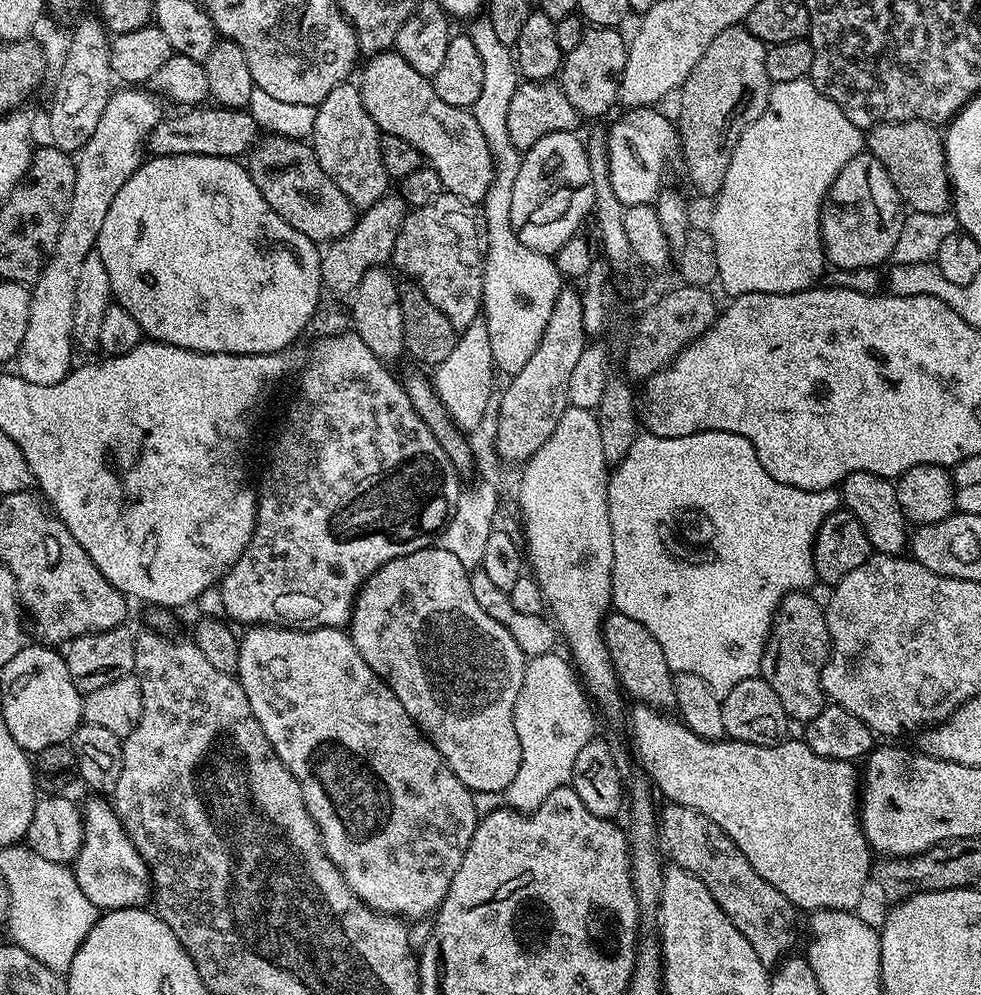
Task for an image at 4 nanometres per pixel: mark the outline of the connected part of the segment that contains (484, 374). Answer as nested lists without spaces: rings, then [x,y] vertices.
[[[477,318],[474,322],[470,322],[470,326],[459,329],[456,341],[454,342],[454,350],[450,350],[446,362],[435,365],[434,371],[431,373],[430,379],[432,387],[436,390],[436,397],[442,402],[442,406],[446,410],[446,414],[456,423],[457,428],[461,432],[471,433],[471,428],[476,428],[484,420],[484,415],[488,412],[488,403],[493,403],[494,392],[492,396],[492,372],[494,373],[494,365],[492,362],[492,343],[490,342],[490,330],[486,326],[483,318]]]

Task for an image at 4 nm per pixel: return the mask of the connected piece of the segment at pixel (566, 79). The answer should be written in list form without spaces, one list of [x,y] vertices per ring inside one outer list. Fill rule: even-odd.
[[[589,27],[569,52],[563,53],[558,83],[581,117],[604,116],[620,99],[620,79],[626,70],[628,40],[620,28]]]

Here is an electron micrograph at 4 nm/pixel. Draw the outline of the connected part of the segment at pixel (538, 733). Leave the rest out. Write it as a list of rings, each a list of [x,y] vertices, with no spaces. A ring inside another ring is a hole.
[[[550,651],[531,657],[525,663],[522,690],[518,690],[518,702],[514,702],[514,726],[522,746],[522,762],[518,774],[514,774],[514,782],[504,788],[502,796],[498,792],[475,793],[477,813],[501,807],[500,799],[504,799],[503,803],[513,812],[527,814],[542,806],[554,790],[571,781],[578,750],[597,735],[593,705],[575,667],[556,655],[555,651]]]

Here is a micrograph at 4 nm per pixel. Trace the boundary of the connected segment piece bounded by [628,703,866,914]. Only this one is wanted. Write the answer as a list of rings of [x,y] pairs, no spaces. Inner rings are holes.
[[[637,703],[635,707],[636,709],[628,716],[628,724],[632,727],[632,738],[636,742],[640,762],[649,778],[652,779],[653,785],[651,784],[651,787],[657,793],[660,791],[665,796],[663,798],[665,801],[690,806],[690,810],[698,810],[702,814],[706,814],[706,818],[710,818],[710,822],[718,822],[718,826],[722,826],[722,830],[726,830],[726,834],[730,834],[730,838],[738,846],[738,850],[742,850],[742,854],[746,854],[746,862],[750,862],[750,866],[754,866],[754,870],[758,870],[758,874],[762,874],[762,878],[766,878],[766,882],[770,882],[770,886],[774,886],[774,890],[786,894],[786,898],[792,903],[793,908],[797,910],[809,908],[808,912],[812,914],[818,911],[851,912],[859,909],[860,899],[864,896],[866,841],[864,831],[860,829],[858,768],[853,761],[822,758],[818,754],[814,754],[814,750],[810,750],[810,746],[806,746],[803,739],[800,738],[796,738],[796,740],[788,738],[779,744],[771,744],[770,746],[754,746],[731,738],[707,740],[694,734],[679,719],[667,720],[664,717],[667,715],[659,708],[652,708],[650,705],[642,703]]]

